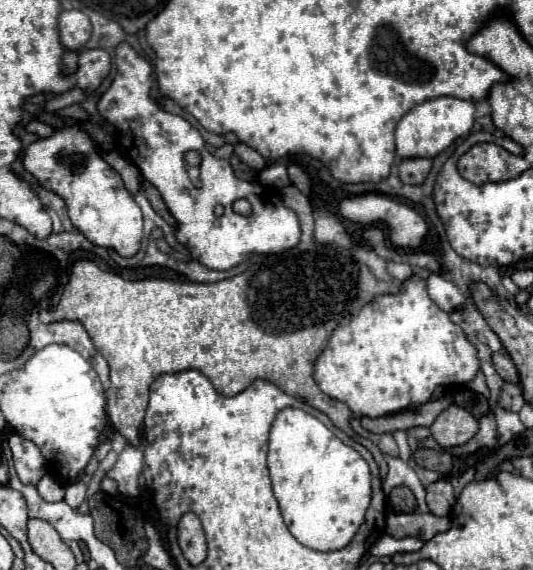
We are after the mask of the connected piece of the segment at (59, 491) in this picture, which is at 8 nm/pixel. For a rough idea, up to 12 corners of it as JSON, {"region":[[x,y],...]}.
{"region":[[44,476],[38,482],[38,494],[48,502],[64,498],[62,484]]}

